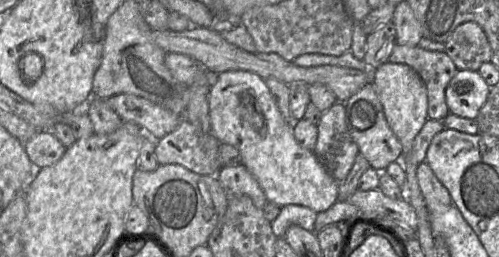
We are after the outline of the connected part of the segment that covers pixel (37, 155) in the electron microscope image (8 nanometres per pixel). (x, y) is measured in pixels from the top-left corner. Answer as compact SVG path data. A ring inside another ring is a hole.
M39 130L24 143L24 149L35 168L42 169L57 163L67 148L50 130Z

